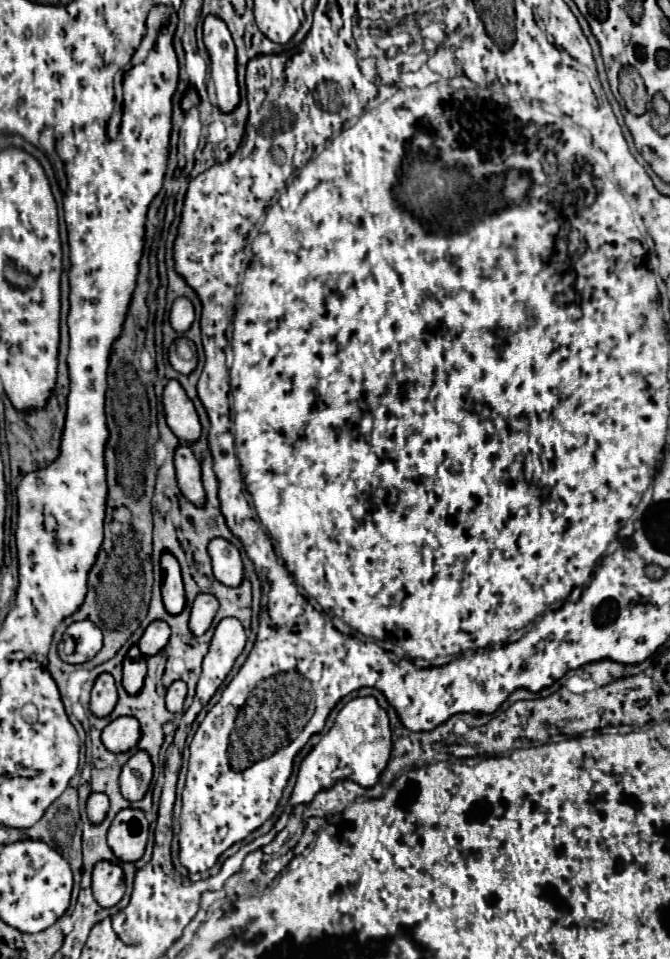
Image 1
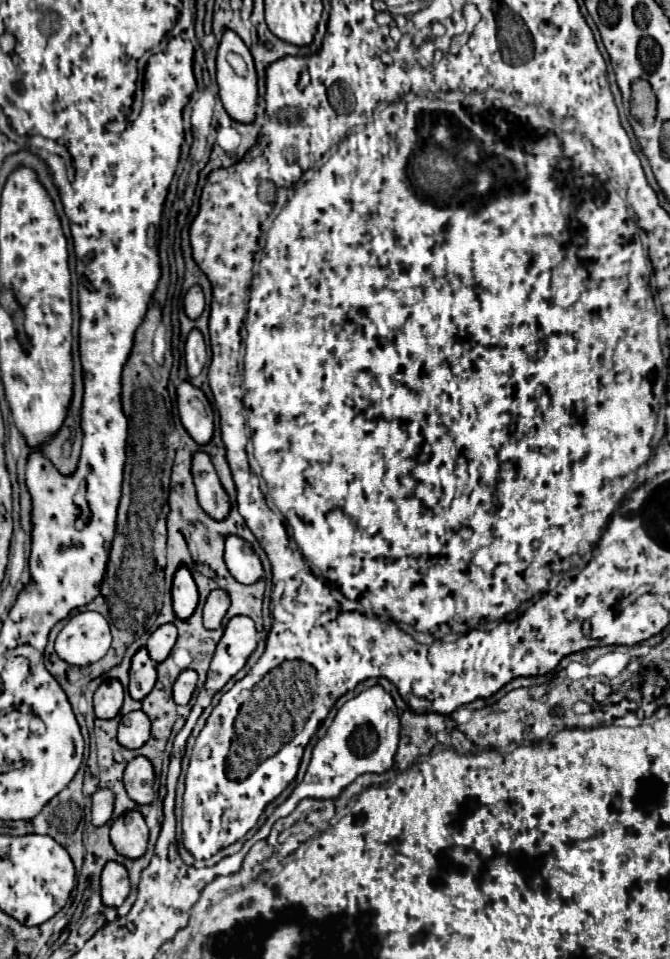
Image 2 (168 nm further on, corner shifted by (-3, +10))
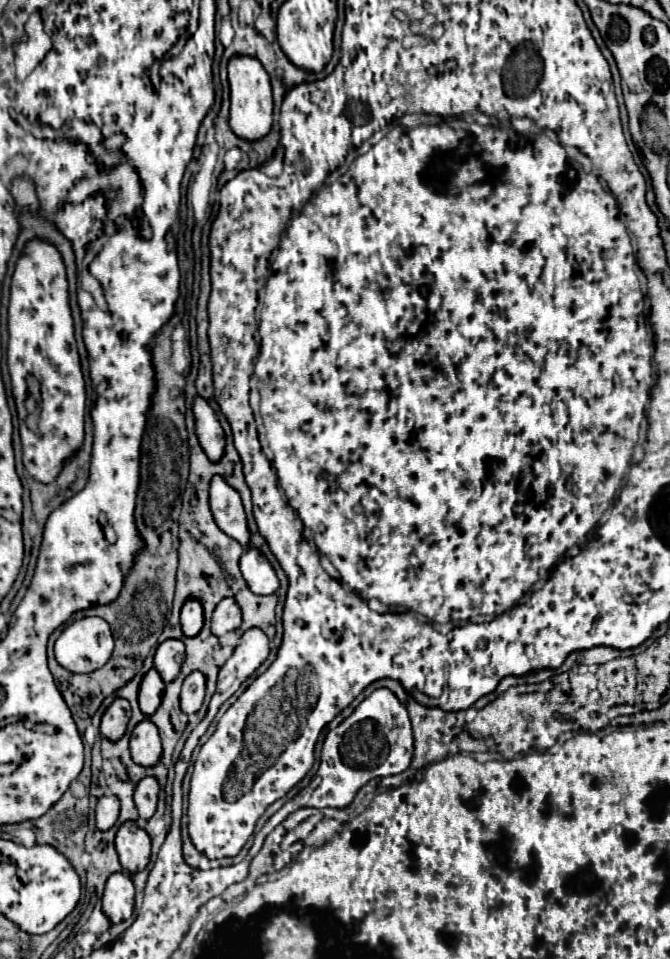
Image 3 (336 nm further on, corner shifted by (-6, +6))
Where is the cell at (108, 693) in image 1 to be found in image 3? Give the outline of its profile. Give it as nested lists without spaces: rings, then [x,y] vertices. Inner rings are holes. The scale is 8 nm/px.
[[[116,697],[112,705],[104,711],[102,721],[100,721],[100,731],[106,739],[116,741],[118,737],[124,735],[126,725],[130,721],[130,703],[122,697]]]

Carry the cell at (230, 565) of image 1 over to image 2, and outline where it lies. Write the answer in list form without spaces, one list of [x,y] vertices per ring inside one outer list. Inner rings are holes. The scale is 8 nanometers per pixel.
[[[227,537],[225,563],[229,573],[243,585],[251,585],[263,577],[263,565],[253,547],[241,537]]]

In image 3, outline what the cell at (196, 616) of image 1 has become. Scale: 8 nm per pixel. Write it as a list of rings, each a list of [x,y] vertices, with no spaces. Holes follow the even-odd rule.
[[[226,597],[222,599],[216,609],[214,609],[214,615],[212,615],[212,633],[216,637],[222,637],[224,633],[228,631],[234,631],[242,621],[242,615],[240,615],[240,607],[234,599]]]

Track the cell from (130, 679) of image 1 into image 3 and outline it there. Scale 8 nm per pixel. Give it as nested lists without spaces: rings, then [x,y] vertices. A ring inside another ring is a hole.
[[[150,669],[140,683],[140,691],[138,691],[138,703],[144,715],[152,715],[160,701],[162,701],[162,689],[164,689],[164,681],[162,677],[158,677],[156,669]]]

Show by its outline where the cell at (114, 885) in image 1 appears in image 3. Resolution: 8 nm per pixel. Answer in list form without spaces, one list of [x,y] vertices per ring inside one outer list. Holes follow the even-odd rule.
[[[114,873],[106,881],[102,907],[112,923],[128,919],[134,911],[134,885],[128,873]]]

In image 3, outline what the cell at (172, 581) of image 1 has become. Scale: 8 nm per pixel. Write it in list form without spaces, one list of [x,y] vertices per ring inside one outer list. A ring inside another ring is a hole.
[[[186,599],[180,611],[180,621],[182,621],[182,631],[186,633],[186,637],[198,635],[198,631],[202,629],[202,621],[204,621],[202,605],[198,599]]]

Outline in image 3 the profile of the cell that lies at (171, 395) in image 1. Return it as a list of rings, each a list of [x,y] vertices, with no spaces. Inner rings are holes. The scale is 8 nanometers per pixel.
[[[196,397],[192,411],[196,419],[196,435],[198,435],[200,447],[210,457],[210,461],[218,461],[218,457],[222,457],[224,453],[226,441],[224,441],[224,431],[216,419],[214,409],[208,405],[206,399]]]

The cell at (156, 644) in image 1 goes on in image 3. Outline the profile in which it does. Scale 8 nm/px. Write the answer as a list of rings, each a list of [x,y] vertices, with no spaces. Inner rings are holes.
[[[166,639],[158,645],[154,653],[154,667],[164,679],[164,683],[170,683],[178,673],[180,665],[184,661],[184,645],[180,639]]]

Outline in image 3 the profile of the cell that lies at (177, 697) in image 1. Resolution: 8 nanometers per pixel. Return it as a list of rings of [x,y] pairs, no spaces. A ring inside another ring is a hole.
[[[194,671],[184,679],[180,693],[180,707],[186,715],[196,713],[200,709],[204,701],[204,689],[206,689],[206,679],[200,671]]]

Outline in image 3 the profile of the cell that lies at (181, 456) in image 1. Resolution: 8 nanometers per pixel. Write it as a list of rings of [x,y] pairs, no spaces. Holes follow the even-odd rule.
[[[214,475],[210,481],[210,511],[216,525],[236,539],[240,545],[250,545],[250,531],[246,527],[246,513],[240,501],[240,495],[226,485],[220,475]]]

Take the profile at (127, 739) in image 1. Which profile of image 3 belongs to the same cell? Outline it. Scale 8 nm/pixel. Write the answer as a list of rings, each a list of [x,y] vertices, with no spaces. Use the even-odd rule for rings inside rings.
[[[150,719],[140,721],[130,737],[130,753],[134,763],[150,767],[156,765],[162,755],[162,743],[158,737],[158,729]]]

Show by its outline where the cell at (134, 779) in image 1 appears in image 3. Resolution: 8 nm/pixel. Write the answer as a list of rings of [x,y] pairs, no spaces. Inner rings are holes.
[[[144,777],[140,779],[140,783],[136,785],[134,791],[134,803],[140,815],[140,821],[146,821],[154,815],[156,811],[156,803],[158,803],[158,781],[154,777]]]

